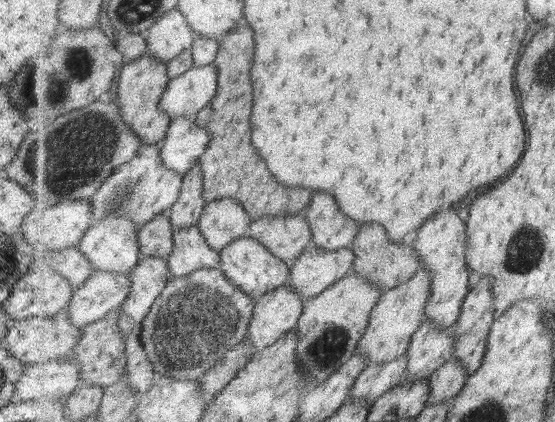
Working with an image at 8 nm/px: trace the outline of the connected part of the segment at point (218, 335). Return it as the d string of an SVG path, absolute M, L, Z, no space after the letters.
M221 267L197 269L189 277L172 277L142 324L142 340L148 352L148 359L155 364L155 369L161 376L170 375L176 379L202 378L248 338L249 326L255 316L255 303L252 295L228 280Z

